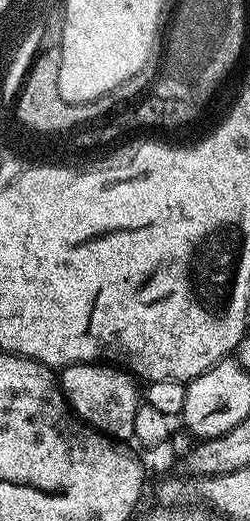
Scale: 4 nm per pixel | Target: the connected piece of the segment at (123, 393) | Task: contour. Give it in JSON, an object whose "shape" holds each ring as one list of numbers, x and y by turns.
{"shape":[[86,363,83,365,66,365,60,370,59,384,70,409,93,429,112,437,118,443,129,443,134,440,135,411,139,404,139,389,136,389,134,378,126,370,114,367,109,363]]}

